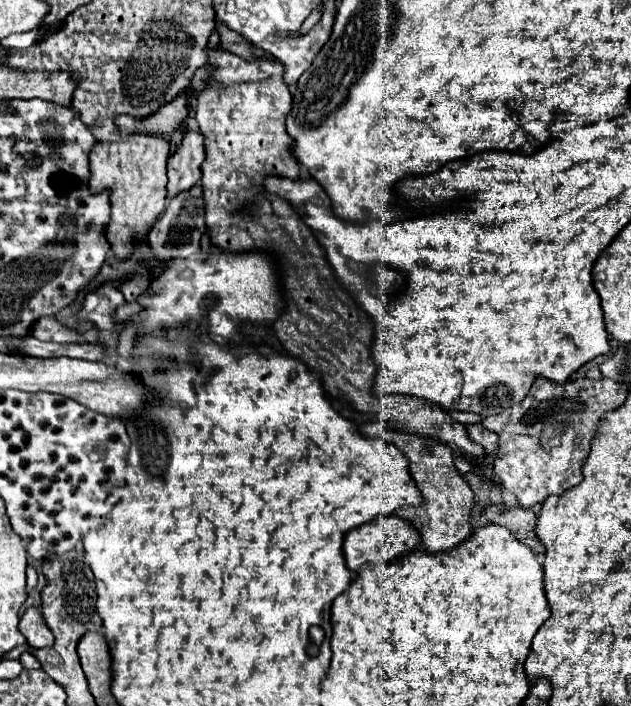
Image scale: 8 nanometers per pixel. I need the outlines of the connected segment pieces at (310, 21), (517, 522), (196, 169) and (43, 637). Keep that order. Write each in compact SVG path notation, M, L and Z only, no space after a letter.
M318 7L318 9L314 9L312 13L310 13L310 17L302 23L302 27L300 27L300 31L296 33L296 35L306 35L318 21L320 21L320 13L322 13L322 7Z
M492 505L484 511L484 515L488 517L490 523L502 525L506 529L510 529L518 541L522 541L524 545L528 545L536 555L542 555L546 549L542 545L542 541L538 539L538 535L534 533L536 527L536 515L532 509L524 509L524 507L506 507L506 505Z
M188 131L168 161L168 185L166 185L168 199L200 183L202 161L204 161L204 137L200 133Z
M36 607L26 609L26 613L20 619L18 625L20 633L26 637L28 645L34 649L42 649L42 647L50 647L54 643L54 635L50 631L50 627L46 625L42 613Z

